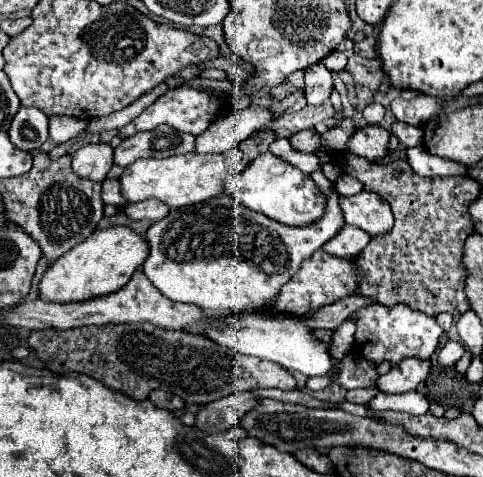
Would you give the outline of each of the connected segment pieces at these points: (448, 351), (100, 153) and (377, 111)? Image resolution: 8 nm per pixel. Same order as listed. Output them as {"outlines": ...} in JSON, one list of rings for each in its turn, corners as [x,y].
{"outlines":[[[[448,341],[442,351],[438,353],[438,365],[440,367],[454,367],[456,361],[464,355],[464,345],[458,343],[458,341]]],[[[86,143],[74,151],[72,169],[78,177],[90,181],[104,181],[112,167],[112,147],[106,143]]],[[[370,103],[370,105],[366,105],[362,109],[362,117],[366,119],[366,123],[378,125],[382,121],[382,117],[384,117],[384,107],[380,103]]]]}

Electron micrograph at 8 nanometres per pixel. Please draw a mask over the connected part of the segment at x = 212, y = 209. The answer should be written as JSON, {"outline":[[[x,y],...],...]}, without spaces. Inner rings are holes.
{"outline":[[[218,195],[196,205],[172,209],[164,219],[156,221],[146,231],[150,255],[144,263],[144,273],[164,295],[168,295],[168,299],[196,303],[206,311],[244,311],[246,307],[266,305],[298,271],[300,263],[308,259],[316,249],[320,249],[328,239],[332,239],[340,227],[344,227],[344,217],[338,205],[338,195],[328,199],[324,215],[318,221],[304,227],[288,227],[262,213],[246,209],[230,195]]]}

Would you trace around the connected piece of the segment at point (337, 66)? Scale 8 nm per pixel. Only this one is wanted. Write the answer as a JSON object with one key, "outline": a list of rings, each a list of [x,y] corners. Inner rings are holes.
{"outline":[[[332,51],[328,57],[322,59],[322,63],[330,69],[330,71],[342,71],[346,67],[346,55],[340,51]]]}

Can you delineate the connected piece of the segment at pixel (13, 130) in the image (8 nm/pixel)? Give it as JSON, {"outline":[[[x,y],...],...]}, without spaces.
{"outline":[[[20,107],[8,129],[10,141],[24,151],[38,151],[48,139],[48,117],[40,109]]]}

